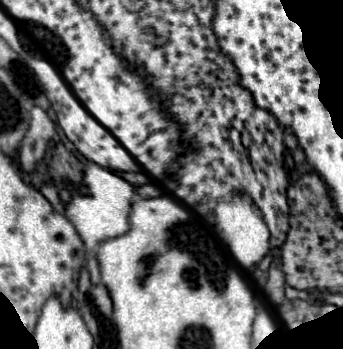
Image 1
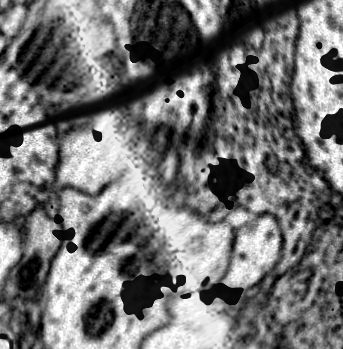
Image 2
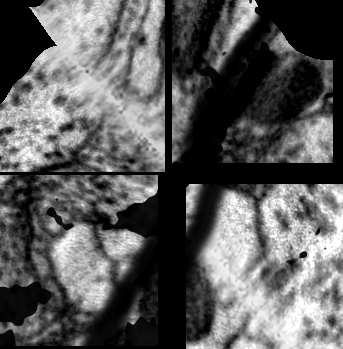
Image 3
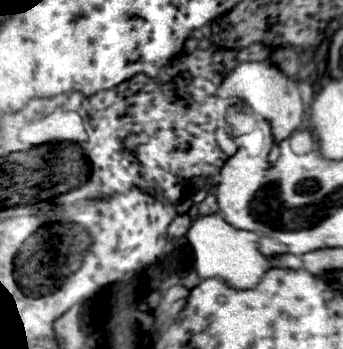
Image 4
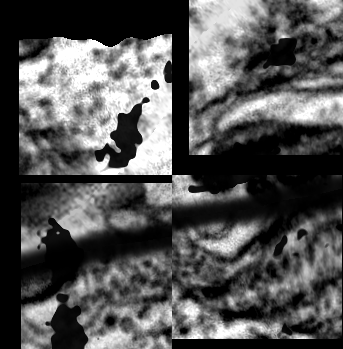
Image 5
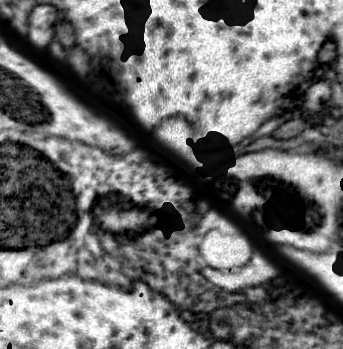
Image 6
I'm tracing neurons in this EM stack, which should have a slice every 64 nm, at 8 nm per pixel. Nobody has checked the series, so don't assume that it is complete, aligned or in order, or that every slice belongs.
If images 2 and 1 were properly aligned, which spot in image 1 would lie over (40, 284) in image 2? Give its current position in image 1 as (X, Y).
(118, 346)

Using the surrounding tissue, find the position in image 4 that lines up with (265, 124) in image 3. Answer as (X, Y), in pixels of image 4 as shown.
(145, 327)

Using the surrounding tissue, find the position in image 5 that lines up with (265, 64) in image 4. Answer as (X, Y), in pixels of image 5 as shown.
(256, 241)

